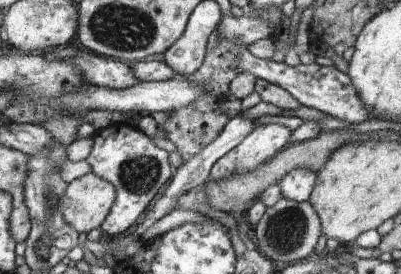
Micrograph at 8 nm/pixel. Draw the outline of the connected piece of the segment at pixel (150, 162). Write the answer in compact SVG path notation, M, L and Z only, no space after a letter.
M115 123L110 127L97 130L94 134L95 144L87 160L97 176L113 182L117 188L117 202L111 209L111 214L103 223L102 229L113 239L127 232L143 212L151 200L162 193L174 177L169 152L162 150L138 127L125 123Z

